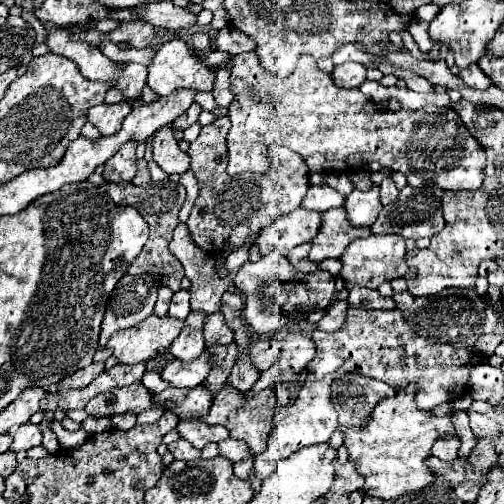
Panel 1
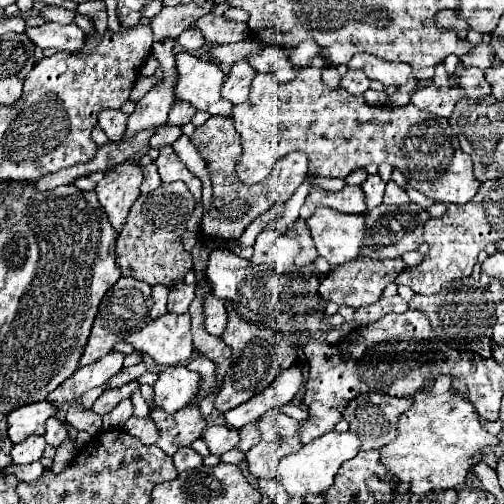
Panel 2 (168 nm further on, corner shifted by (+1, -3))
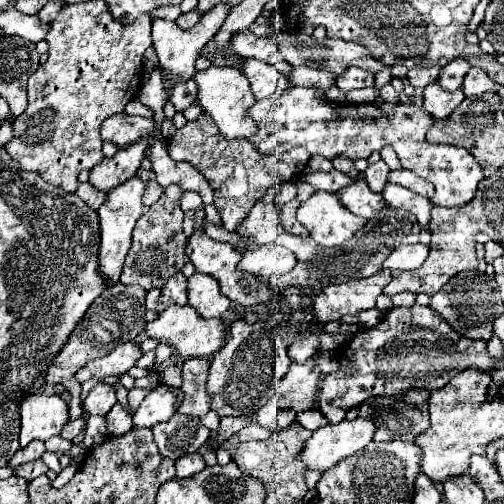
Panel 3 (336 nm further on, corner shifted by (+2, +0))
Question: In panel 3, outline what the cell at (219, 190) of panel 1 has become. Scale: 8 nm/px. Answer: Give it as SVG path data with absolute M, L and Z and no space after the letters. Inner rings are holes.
M201 114L197 120L187 122L167 142L169 156L175 161L193 165L207 180L215 192L215 208L223 220L223 226L231 232L251 212L251 208L265 196L267 188L279 180L291 180L303 172L309 160L305 148L293 148L285 154L261 156L249 140L225 140L217 130L217 124L209 114Z

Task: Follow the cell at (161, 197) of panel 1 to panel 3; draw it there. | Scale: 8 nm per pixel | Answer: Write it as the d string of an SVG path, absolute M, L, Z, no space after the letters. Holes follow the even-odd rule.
M173 184L169 188L165 188L163 196L159 198L157 204L153 204L151 208L145 208L143 216L137 220L135 230L133 230L133 244L131 250L125 258L125 266L123 266L123 274L121 274L121 284L137 284L143 290L151 290L151 288L163 288L165 282L181 272L181 268L187 264L187 256L185 256L185 246L187 246L187 236L183 234L183 210L179 208L179 200L181 200L183 192Z

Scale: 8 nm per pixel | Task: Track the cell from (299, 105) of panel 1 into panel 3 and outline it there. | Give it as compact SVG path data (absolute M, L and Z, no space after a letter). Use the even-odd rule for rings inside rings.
M293 88L287 94L271 94L269 98L255 102L249 108L249 116L259 124L257 134L249 138L257 146L257 150L265 154L285 152L293 146L303 146L311 154L321 154L327 160L335 156L347 156L351 160L369 158L373 150L381 150L383 146L393 146L401 166L415 172L417 176L429 180L435 186L435 194L431 198L437 206L465 206L471 202L477 184L485 178L477 160L457 146L433 146L427 144L425 134L427 126L433 120L425 112L415 112L413 116L395 114L395 116L379 116L375 106L371 104L333 104L319 98L319 90L315 88Z

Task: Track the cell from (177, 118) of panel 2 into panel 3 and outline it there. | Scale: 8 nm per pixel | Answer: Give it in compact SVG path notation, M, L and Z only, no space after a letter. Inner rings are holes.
M193 80L189 82L175 82L169 88L169 102L177 108L177 112L183 112L187 106L191 106L197 98L197 84Z

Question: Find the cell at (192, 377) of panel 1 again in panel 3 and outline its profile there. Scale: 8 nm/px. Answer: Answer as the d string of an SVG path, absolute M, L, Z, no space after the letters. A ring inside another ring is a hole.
M159 386L141 402L139 410L133 414L135 428L151 428L159 422L165 422L175 414L175 394L169 386Z

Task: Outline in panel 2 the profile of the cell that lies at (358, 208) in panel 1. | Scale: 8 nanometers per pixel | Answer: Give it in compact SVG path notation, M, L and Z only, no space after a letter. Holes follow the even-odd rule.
M368 175L368 179L362 183L362 191L366 193L366 211L374 209L382 203L384 181L380 179L380 175Z

